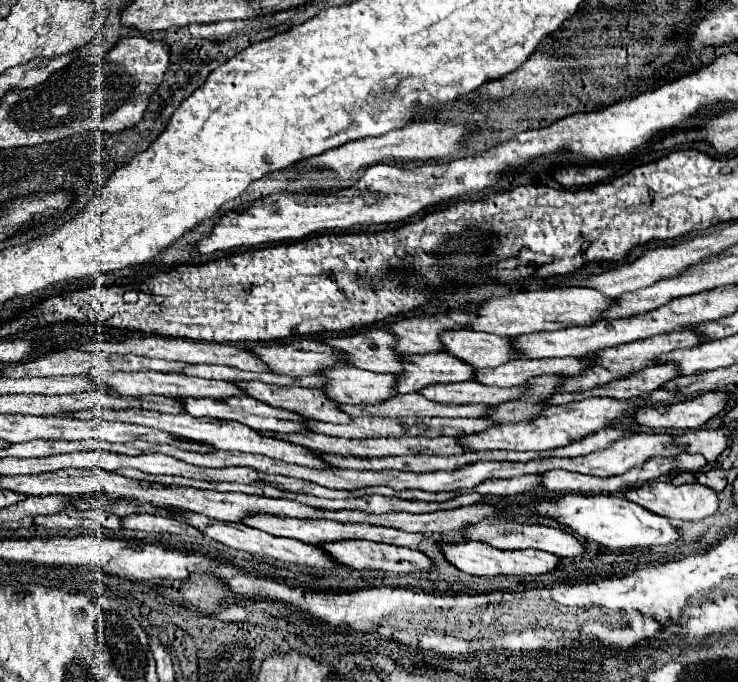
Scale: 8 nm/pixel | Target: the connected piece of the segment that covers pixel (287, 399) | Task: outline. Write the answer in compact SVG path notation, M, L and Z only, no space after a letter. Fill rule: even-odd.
M234 382L234 384L238 384L250 398L256 398L258 402L296 412L304 418L332 424L348 424L352 420L348 414L342 414L336 408L336 402L324 398L324 394L314 388L274 386L264 382Z

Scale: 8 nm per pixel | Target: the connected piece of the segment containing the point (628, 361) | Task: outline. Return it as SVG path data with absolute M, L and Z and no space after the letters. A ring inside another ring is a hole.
M678 330L678 332L668 332L668 334L658 334L654 338L648 340L640 340L640 342L632 342L632 344L624 344L624 346L614 346L612 350L600 350L600 354L596 354L600 358L600 366L592 366L592 370L584 370L584 374L578 374L576 378L564 378L562 384L558 386L560 392L576 392L576 390L592 390L598 384L606 384L610 380L616 378L624 378L632 372L638 372L650 364L654 364L654 360L664 354L664 352L672 352L676 348L692 348L696 344L700 344L700 336L696 336L690 330Z

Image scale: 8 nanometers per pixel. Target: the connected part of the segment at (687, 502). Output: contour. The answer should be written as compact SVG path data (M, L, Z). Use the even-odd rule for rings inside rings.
M648 482L648 484L642 484L640 488L626 490L626 492L624 492L624 498L630 500L630 502L634 502L634 504L640 504L642 508L648 508L648 510L654 512L654 514L666 516L666 518L676 520L676 522L702 520L702 518L708 518L710 514L714 514L716 508L718 508L716 492L710 490L710 488L704 488L702 484L674 486L674 484L670 484L670 482Z

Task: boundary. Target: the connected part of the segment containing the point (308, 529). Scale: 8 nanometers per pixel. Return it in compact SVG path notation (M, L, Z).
M254 514L252 518L244 520L246 526L264 530L272 536L286 536L294 538L306 544L324 544L324 542L336 542L336 540L372 540L372 542L384 542L384 544L396 544L396 546L406 546L406 548L416 548L424 536L422 534L410 534L410 532L400 532L384 526L368 526L368 524L358 524L358 522L332 522L332 520L298 520L298 518L280 518L272 514Z

